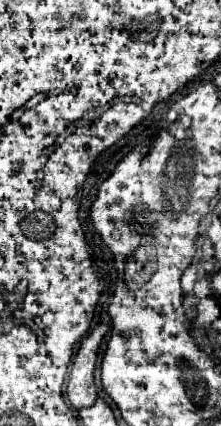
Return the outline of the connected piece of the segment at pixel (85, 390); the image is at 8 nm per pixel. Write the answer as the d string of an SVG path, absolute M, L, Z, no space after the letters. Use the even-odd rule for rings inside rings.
M98 324L82 340L82 344L74 356L74 364L72 364L72 370L68 376L66 394L68 394L72 408L76 408L76 410L92 406L98 398L96 396L96 384L94 384L94 368L96 368L98 346L100 346L106 330L108 330L106 324Z

